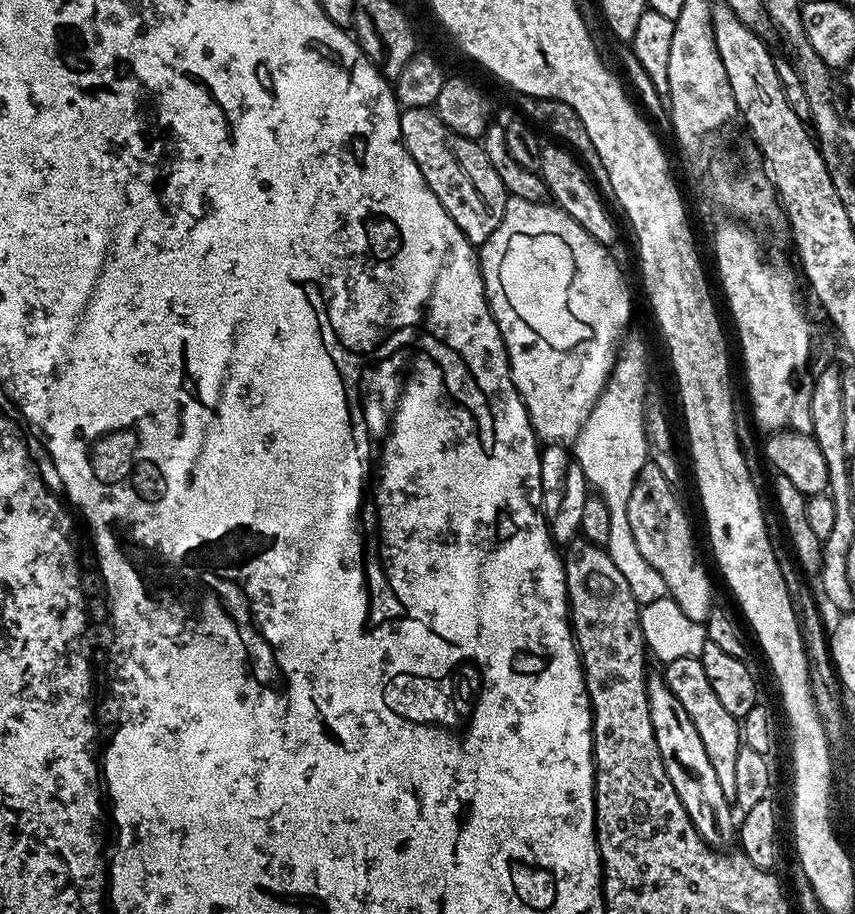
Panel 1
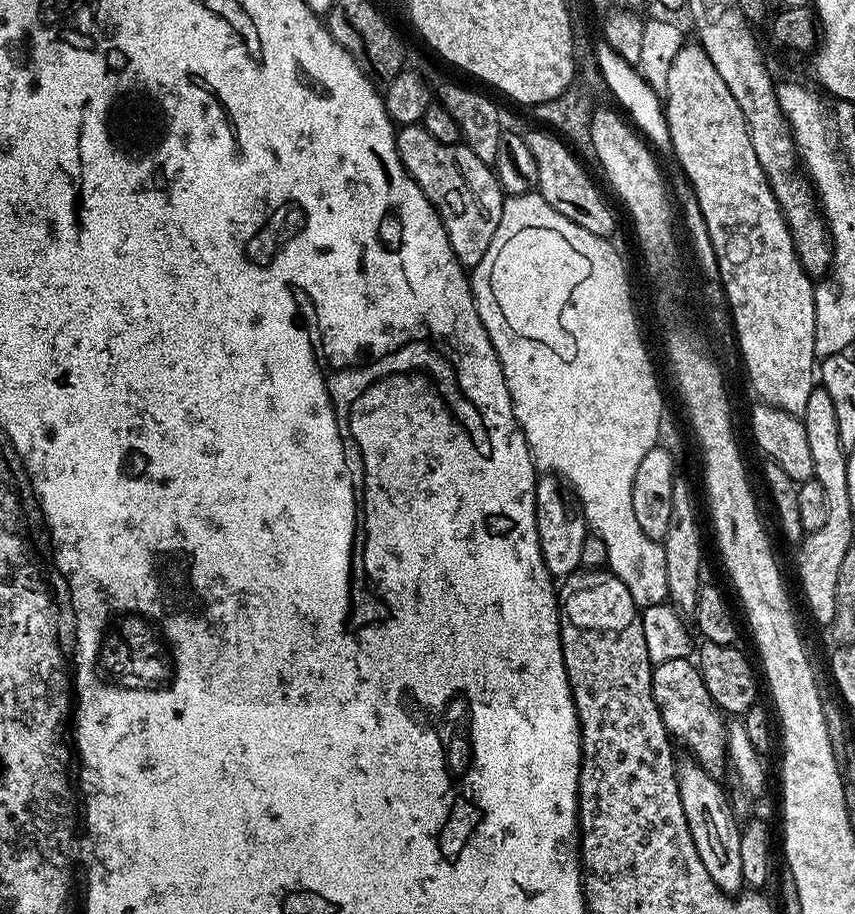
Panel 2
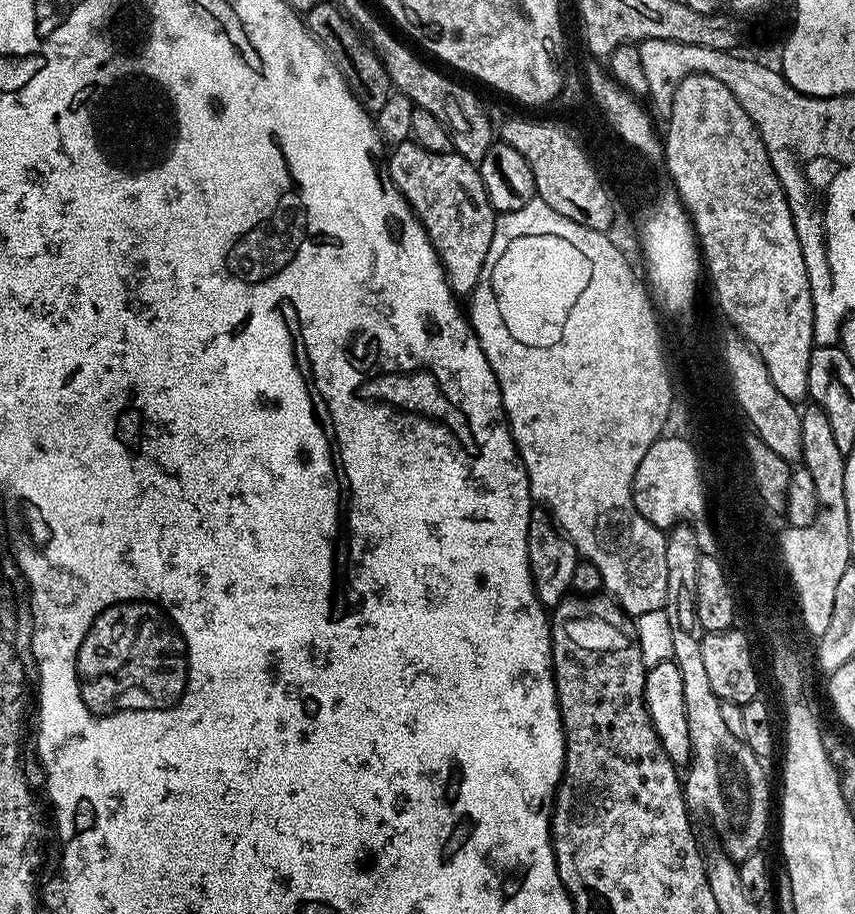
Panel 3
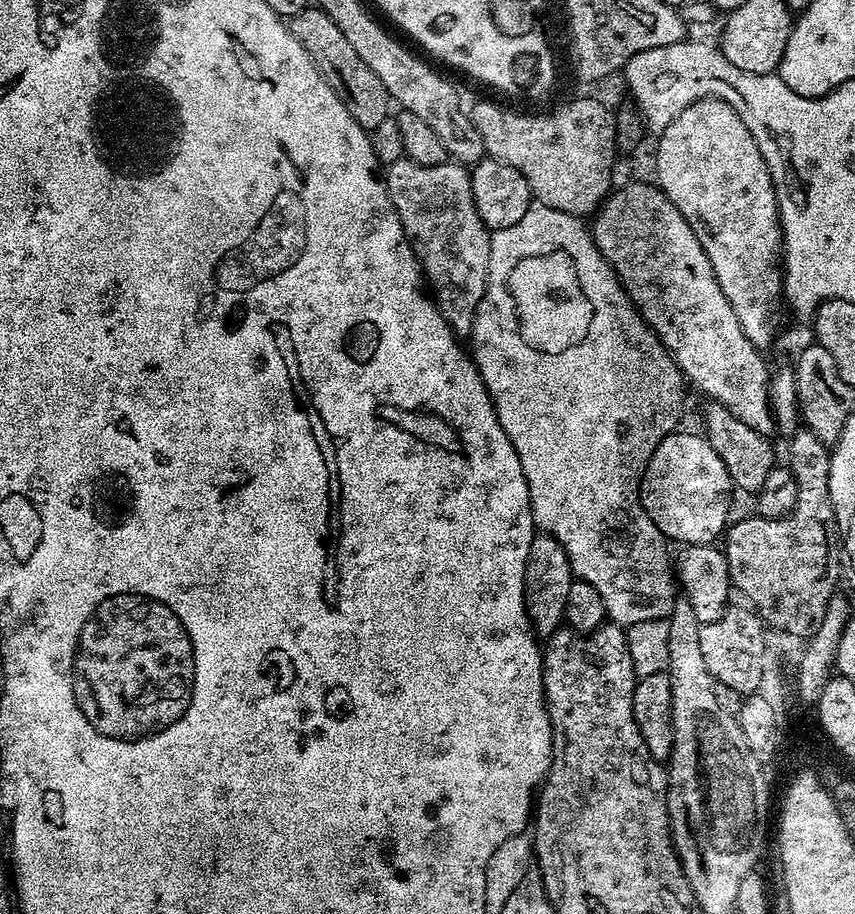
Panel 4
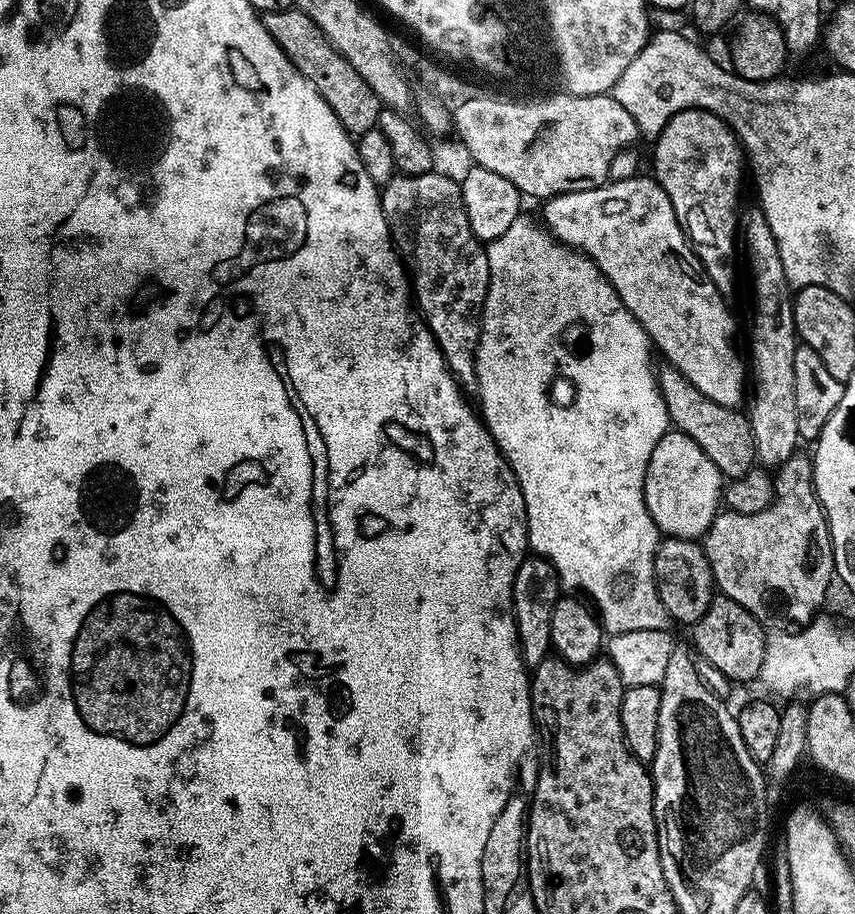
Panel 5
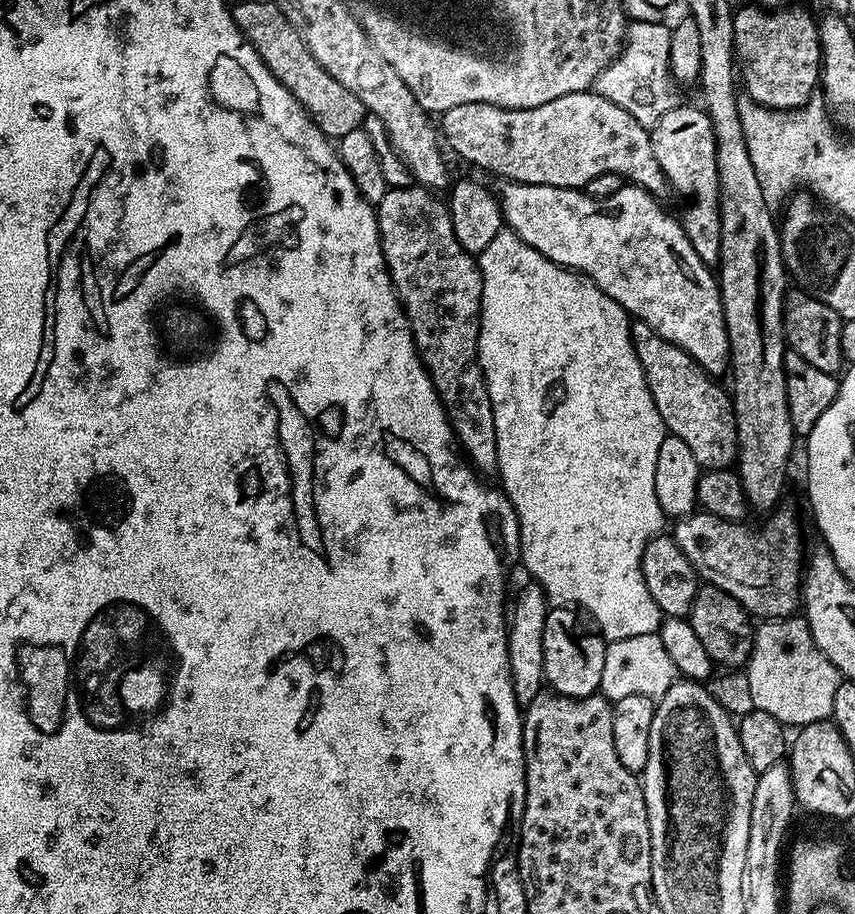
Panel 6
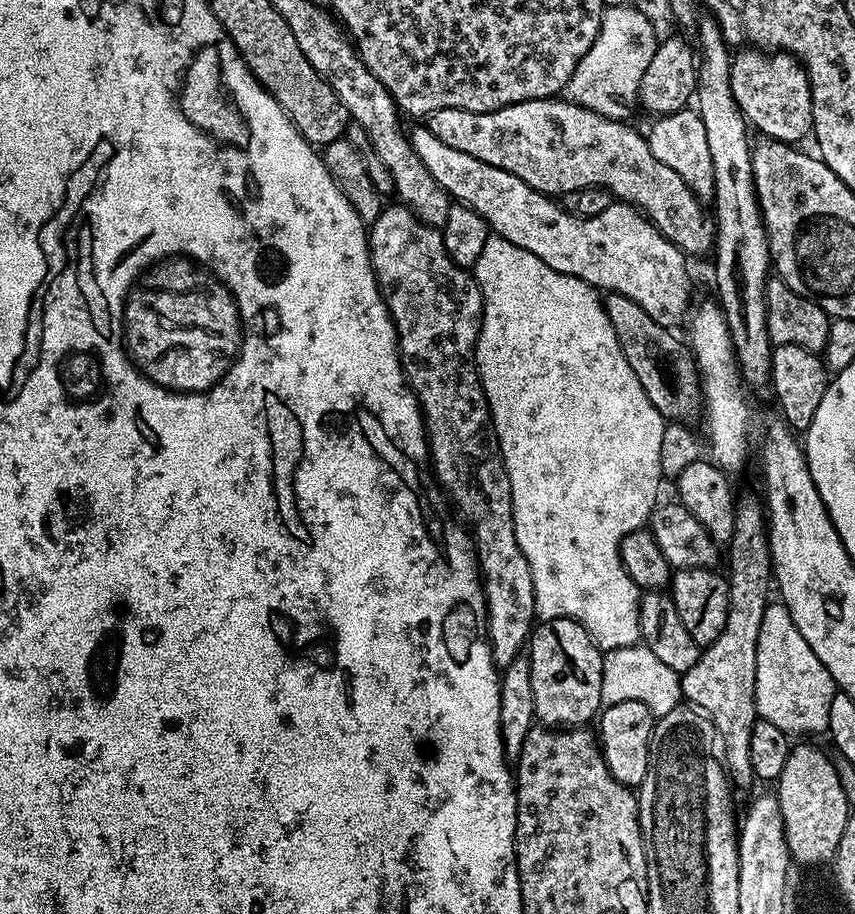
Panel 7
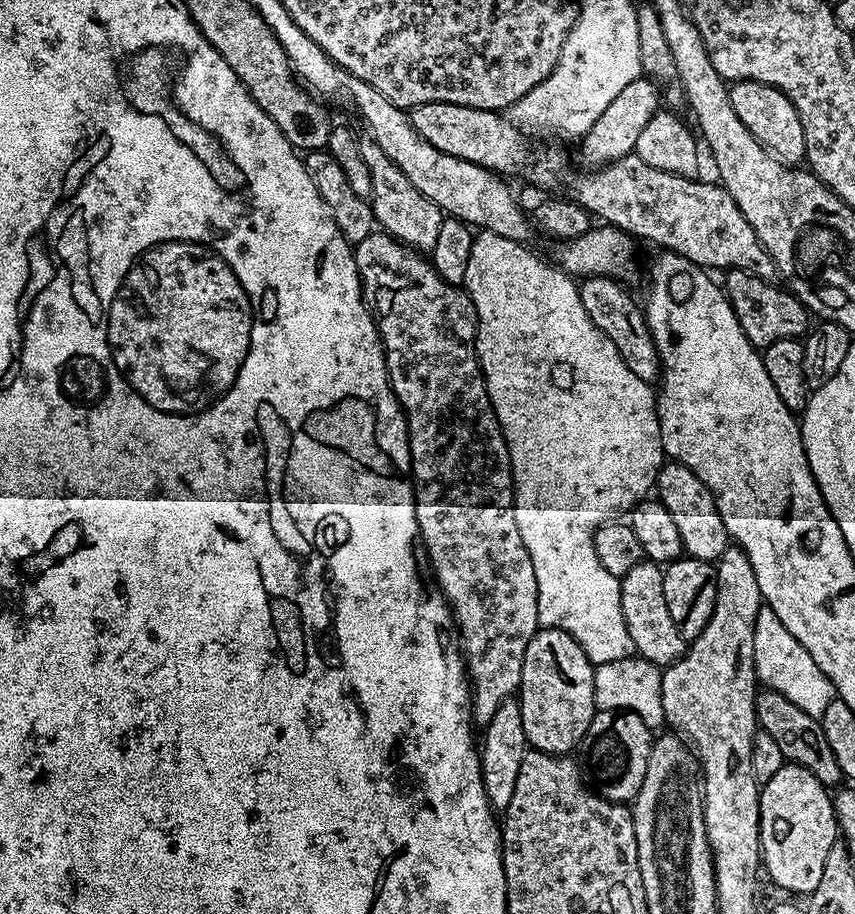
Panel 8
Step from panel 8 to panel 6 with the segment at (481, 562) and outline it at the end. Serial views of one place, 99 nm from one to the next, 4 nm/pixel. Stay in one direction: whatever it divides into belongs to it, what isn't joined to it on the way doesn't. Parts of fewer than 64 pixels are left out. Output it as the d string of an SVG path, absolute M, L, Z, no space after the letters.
M413 186L411 188L389 187L388 192L382 198L382 202L375 205L376 221L378 222L378 230L380 231L380 245L382 246L382 254L384 255L384 261L388 267L392 284L396 288L396 295L399 296L400 303L404 305L404 313L408 316L408 325L410 326L412 337L419 351L420 360L428 372L428 377L432 380L432 385L436 388L436 393L440 396L440 400L444 404L448 421L452 424L453 437L458 441L458 444L460 440L461 445L459 444L459 447L462 449L463 455L467 457L477 473L495 473L497 471L496 459L498 458L498 450L496 449L496 431L494 430L494 410L490 402L490 394L484 385L484 371L480 369L480 361L476 359L476 347L478 346L478 334L480 333L480 299L482 298L480 266L477 257L473 253L467 252L458 242L458 238L454 234L454 226L452 225L447 203L443 199L439 200L436 196L439 195L431 188L422 188L419 186Z

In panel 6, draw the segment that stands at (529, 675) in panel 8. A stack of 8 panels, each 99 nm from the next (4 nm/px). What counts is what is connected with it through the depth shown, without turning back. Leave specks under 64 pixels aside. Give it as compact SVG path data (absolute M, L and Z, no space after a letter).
M568 606L549 607L546 630L542 630L542 658L546 658L544 678L547 687L560 696L580 700L600 692L602 666L606 662L606 641L599 631L591 627L588 629L575 614Z

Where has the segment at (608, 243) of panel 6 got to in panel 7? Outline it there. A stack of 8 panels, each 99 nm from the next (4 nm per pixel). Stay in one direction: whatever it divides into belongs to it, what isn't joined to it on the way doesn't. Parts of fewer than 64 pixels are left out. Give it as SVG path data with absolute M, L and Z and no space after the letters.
M426 126L411 129L410 139L414 154L418 154L418 158L422 162L422 166L426 166L426 170L430 170L430 178L434 178L434 182L438 182L438 186L442 186L442 190L455 203L464 204L470 210L477 212L484 221L487 222L489 229L495 235L506 238L506 242L514 242L514 246L522 246L522 250L530 250L530 254L534 254L538 258L542 258L542 262L546 262L546 266L550 266L554 270L558 270L562 274L570 274L574 278L582 278L591 288L599 290L601 293L617 292L626 298L630 298L630 302L638 302L638 306L642 306L642 310L646 310L646 314L650 314L650 318L654 318L654 322L658 322L663 328L672 328L684 316L684 307L688 304L688 299L692 296L692 280L688 277L689 257L681 248L674 246L672 242L667 240L664 235L652 225L652 221L639 212L638 209L630 204L623 202L613 202L606 210L602 210L593 216L578 216L575 212L568 211L567 208L561 206L553 197L544 195L543 192L534 190L530 186L526 186L526 182L522 182L522 178L514 178L514 174L510 174L506 170L498 170L498 166L490 166L486 162L482 162L482 158L473 158L470 154L462 154L462 150L453 150L452 147L446 146L446 142L434 138L434 134L430 134L430 130Z

